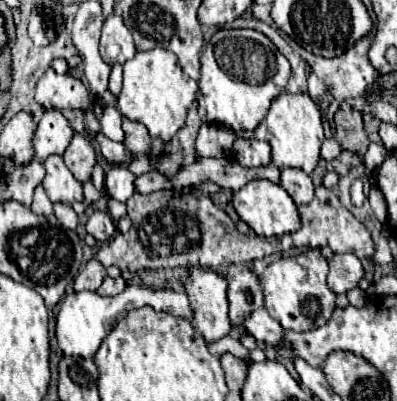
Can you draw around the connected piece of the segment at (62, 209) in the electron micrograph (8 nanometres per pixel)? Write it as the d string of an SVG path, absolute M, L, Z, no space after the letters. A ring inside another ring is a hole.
M55 203L55 217L67 229L75 229L77 227L77 213L67 203Z

